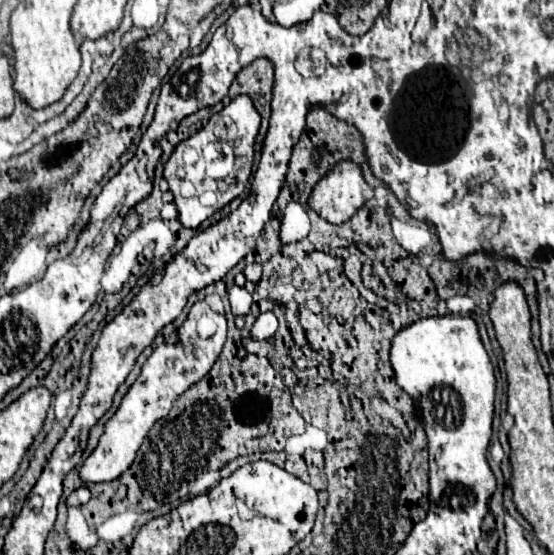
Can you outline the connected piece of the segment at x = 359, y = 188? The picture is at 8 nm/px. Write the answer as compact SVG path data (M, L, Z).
M338 162L338 166L334 166L334 170L322 178L322 182L318 182L318 186L314 186L312 194L310 194L310 208L320 214L324 220L332 222L332 224L344 224L348 222L362 206L366 206L366 202L374 196L374 188L368 186L368 182L362 176L362 170L358 164L354 162Z

